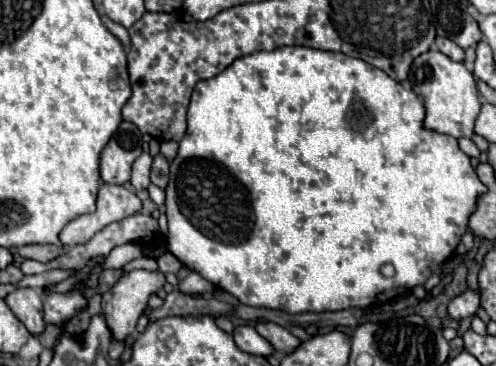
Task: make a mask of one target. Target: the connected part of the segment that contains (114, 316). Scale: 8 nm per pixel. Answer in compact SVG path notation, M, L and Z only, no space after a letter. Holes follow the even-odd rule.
M132 270L102 296L102 314L114 342L124 342L136 332L136 322L148 306L148 296L164 286L162 272ZM130 278L130 280L128 280Z

